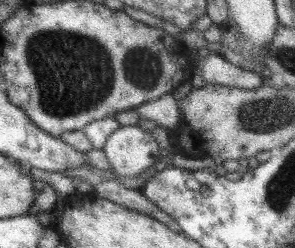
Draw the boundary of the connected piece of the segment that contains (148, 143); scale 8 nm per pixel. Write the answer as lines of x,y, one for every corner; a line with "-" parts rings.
121,125
110,133
102,150
118,178
142,173
159,160
161,152
150,133
135,125

